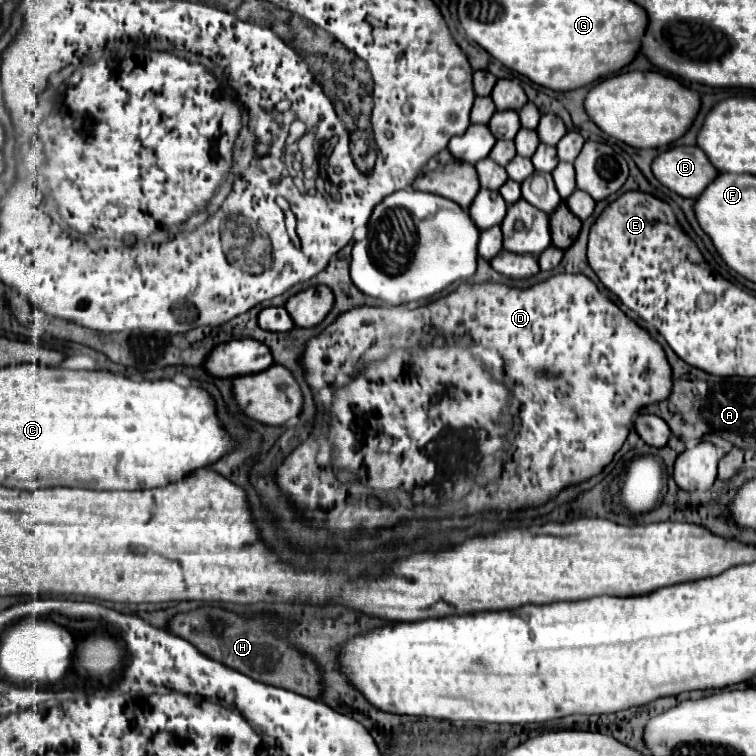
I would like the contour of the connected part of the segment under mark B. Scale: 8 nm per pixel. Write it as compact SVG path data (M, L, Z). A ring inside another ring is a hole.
M674 146L660 154L652 164L654 176L680 196L696 198L712 180L718 170L698 146Z

